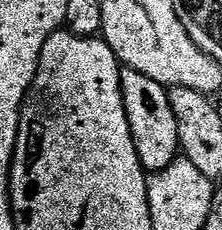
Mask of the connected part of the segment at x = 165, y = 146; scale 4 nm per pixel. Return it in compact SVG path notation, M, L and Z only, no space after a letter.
M123 67L120 68L119 74L121 75L121 95L125 103L125 115L133 131L133 143L137 147L137 155L148 174L159 173L162 169L171 166L181 153L177 115L173 115L173 107L167 98L168 90L161 83L141 75L141 71Z

